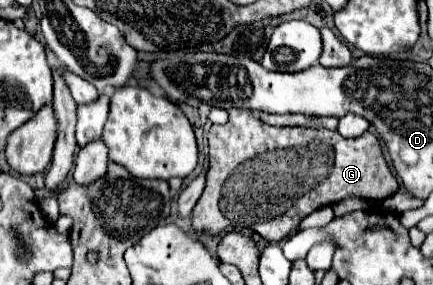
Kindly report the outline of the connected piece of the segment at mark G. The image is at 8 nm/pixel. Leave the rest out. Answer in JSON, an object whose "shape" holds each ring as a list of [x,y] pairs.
{"shape":[[[230,109],[228,113],[230,119],[226,125],[212,125],[208,131],[210,169],[206,173],[206,187],[192,211],[192,227],[202,235],[218,235],[220,231],[234,227],[254,227],[254,231],[266,237],[266,241],[280,243],[290,235],[290,231],[298,229],[306,215],[318,207],[338,203],[352,195],[382,201],[398,189],[398,181],[392,175],[382,155],[382,147],[372,133],[364,133],[356,139],[344,139],[338,131],[328,129],[264,125],[240,109]]]}

